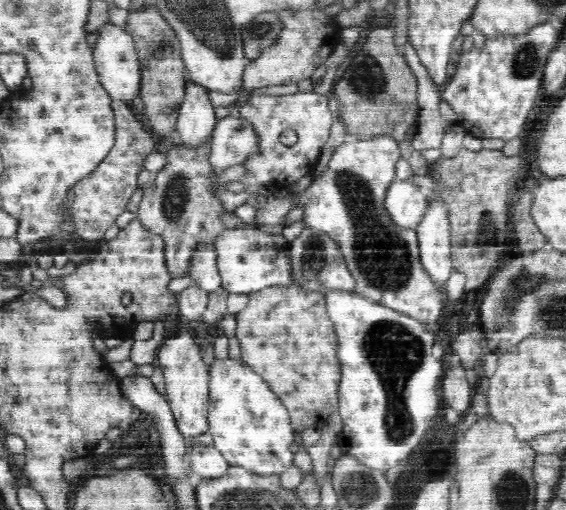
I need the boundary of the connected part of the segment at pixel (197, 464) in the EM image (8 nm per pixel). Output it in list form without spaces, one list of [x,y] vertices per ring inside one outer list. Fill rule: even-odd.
[[[191,446],[188,452],[192,472],[197,480],[216,479],[227,474],[231,464],[214,446]]]

